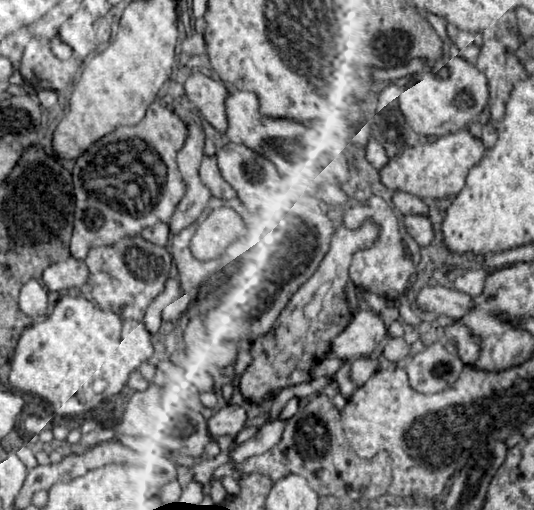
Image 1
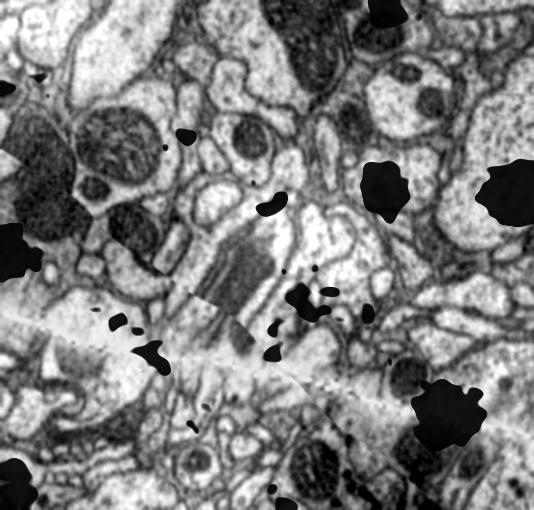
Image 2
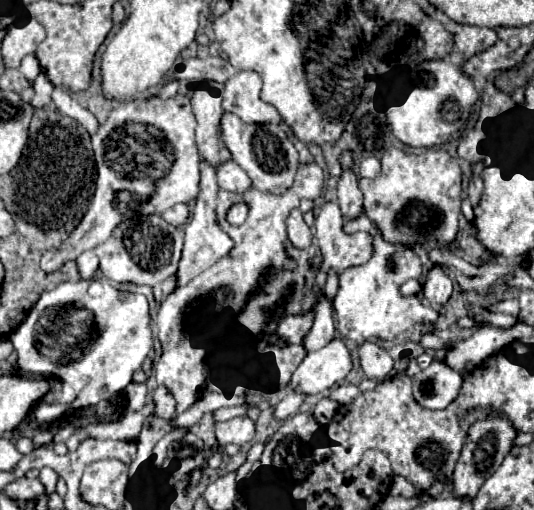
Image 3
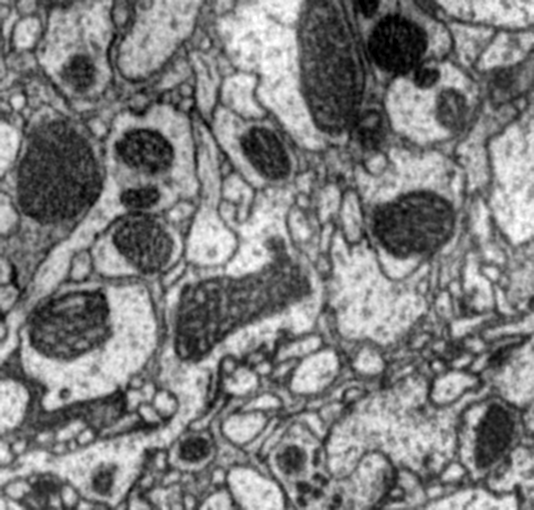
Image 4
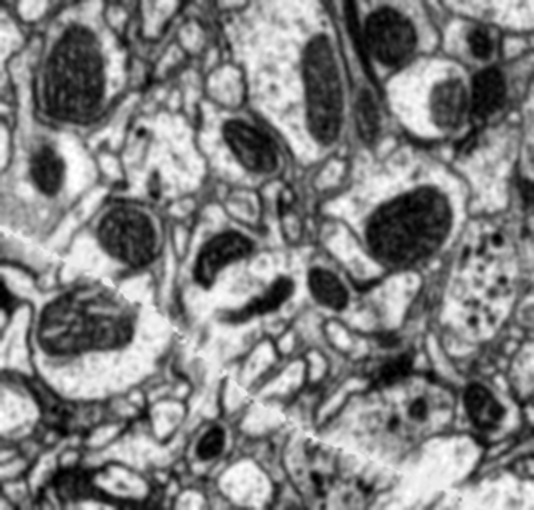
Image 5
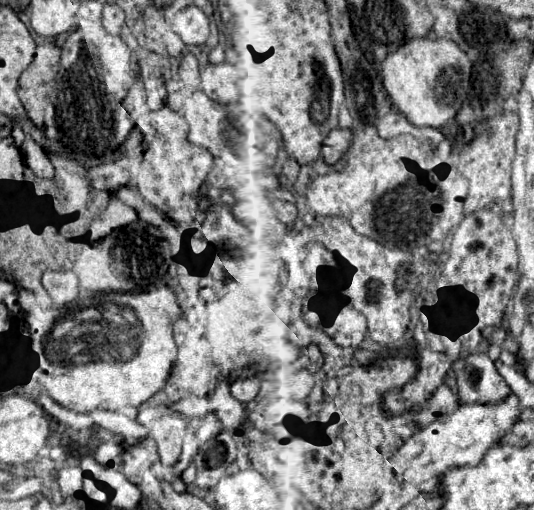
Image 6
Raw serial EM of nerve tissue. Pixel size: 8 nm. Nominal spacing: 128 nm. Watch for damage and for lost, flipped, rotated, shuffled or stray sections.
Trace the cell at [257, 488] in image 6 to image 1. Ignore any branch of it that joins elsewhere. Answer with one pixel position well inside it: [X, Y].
[291, 501]

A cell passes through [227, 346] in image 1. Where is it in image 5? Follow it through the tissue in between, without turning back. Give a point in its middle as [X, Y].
[258, 364]

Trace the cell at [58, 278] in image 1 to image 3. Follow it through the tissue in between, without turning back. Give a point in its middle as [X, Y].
[88, 263]

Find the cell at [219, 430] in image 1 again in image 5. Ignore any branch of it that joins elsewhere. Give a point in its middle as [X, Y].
[255, 424]

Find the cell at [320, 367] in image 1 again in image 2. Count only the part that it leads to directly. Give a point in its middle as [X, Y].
[294, 397]

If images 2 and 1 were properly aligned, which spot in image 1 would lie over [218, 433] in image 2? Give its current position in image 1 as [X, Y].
[212, 402]

